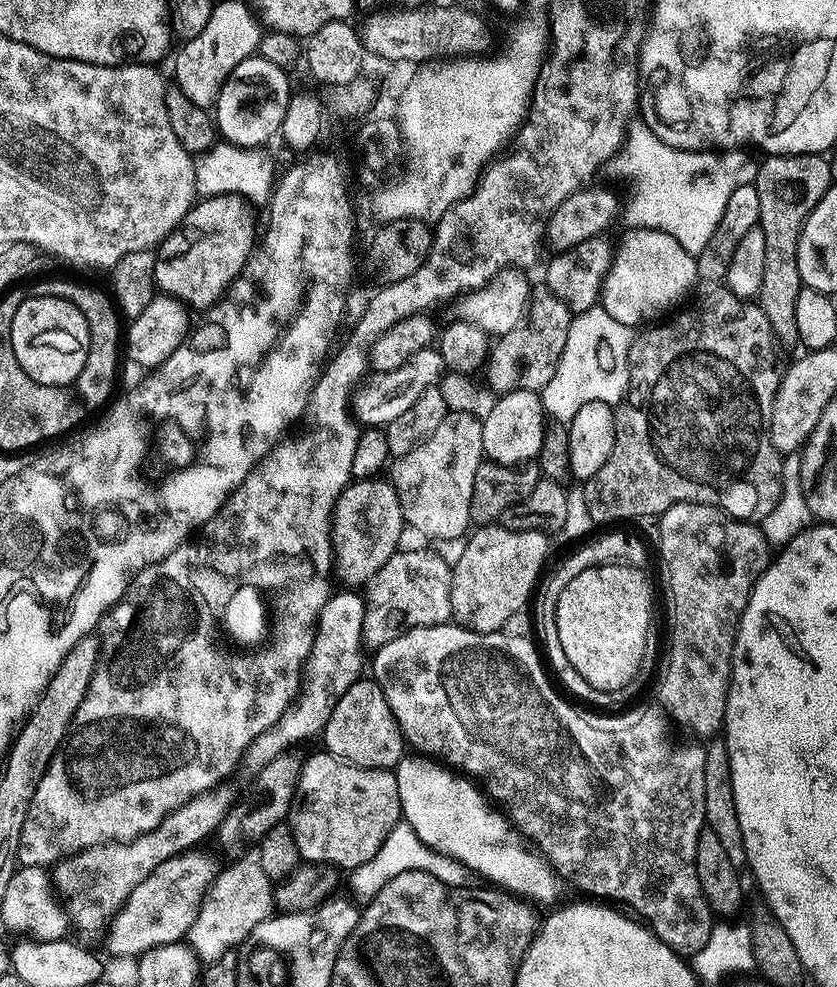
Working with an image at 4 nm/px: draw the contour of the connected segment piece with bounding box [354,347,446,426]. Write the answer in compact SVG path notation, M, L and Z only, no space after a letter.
M435 347L423 348L414 354L398 370L376 372L363 381L362 387L354 396L354 414L364 426L386 426L400 417L426 390L437 387L445 375L446 367L442 354Z

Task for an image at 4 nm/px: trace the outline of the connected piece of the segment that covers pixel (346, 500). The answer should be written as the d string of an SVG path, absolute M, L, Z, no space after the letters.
M388 478L353 479L336 503L333 523L334 570L339 583L341 580L344 586L367 585L401 547L400 535L406 532L396 485Z

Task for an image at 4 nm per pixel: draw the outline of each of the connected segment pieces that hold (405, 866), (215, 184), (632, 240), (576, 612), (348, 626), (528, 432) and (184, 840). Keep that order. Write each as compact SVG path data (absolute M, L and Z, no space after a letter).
M401 820L396 824L394 830L387 835L386 841L379 847L378 853L374 854L373 858L351 869L349 873L350 886L353 892L362 898L361 901L367 902L377 896L378 890L382 890L386 882L392 881L399 874L416 871L430 873L443 884L456 887L463 887L467 883L466 878L468 878L463 865L447 856L441 856L439 853L433 852L418 839L413 828Z
M218 142L209 152L195 161L196 191L201 197L240 196L249 205L267 205L273 187L278 179L276 160L268 153L267 147L240 148L236 144Z
M632 228L620 244L618 242L618 249L613 255L612 265L604 279L602 307L606 314L610 314L610 318L635 329L636 324L644 326L671 313L677 307L675 304L695 284L698 284L696 257L682 250L676 238L670 238L670 234L662 230Z
M597 563L595 567L581 567L577 576L572 574L567 577L568 585L561 590L560 597L556 600L554 627L558 642L562 644L562 650L566 650L566 658L572 669L582 674L582 678L586 678L586 682L590 682L594 690L613 692L633 683L640 672L644 647L648 644L648 623L652 620L652 588L641 569L601 563Z
M340 590L328 599L326 606L320 615L320 622L316 625L316 641L312 643L312 652L308 655L308 661L304 664L302 687L291 708L284 711L282 718L270 729L266 730L263 736L256 739L255 747L260 748L261 761L267 762L274 759L275 756L287 753L291 744L300 744L303 740L308 740L311 736L319 737L324 731L326 722L342 694L350 690L354 681L361 679L362 672L360 667L365 667L366 645L364 642L364 607L366 600L363 595L360 596L356 590Z
M514 390L497 395L494 410L482 417L484 455L493 464L523 466L535 461L542 450L542 434L546 423L544 402L540 392Z
M215 791L203 792L178 810L169 814L152 832L147 832L137 840L117 842L109 846L98 846L85 850L55 865L52 876L54 887L66 901L66 911L73 925L78 924L86 932L94 932L115 916L124 905L126 898L145 880L155 868L162 866L172 856L187 853L199 840L219 829L224 821L226 808L224 800Z

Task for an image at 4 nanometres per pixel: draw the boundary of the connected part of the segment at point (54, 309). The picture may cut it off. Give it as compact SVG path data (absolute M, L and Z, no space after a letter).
M29 295L27 299L15 305L12 353L31 380L40 384L71 385L87 364L87 324L82 311L60 297Z

